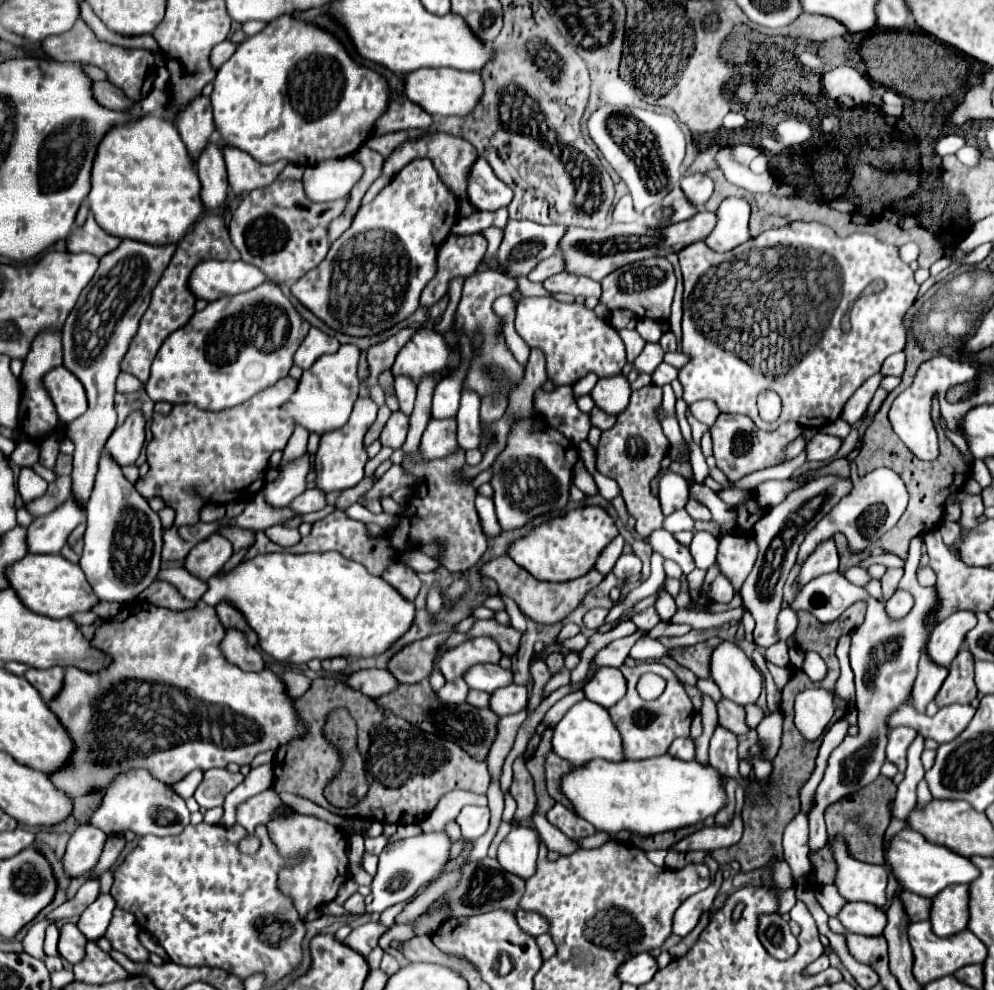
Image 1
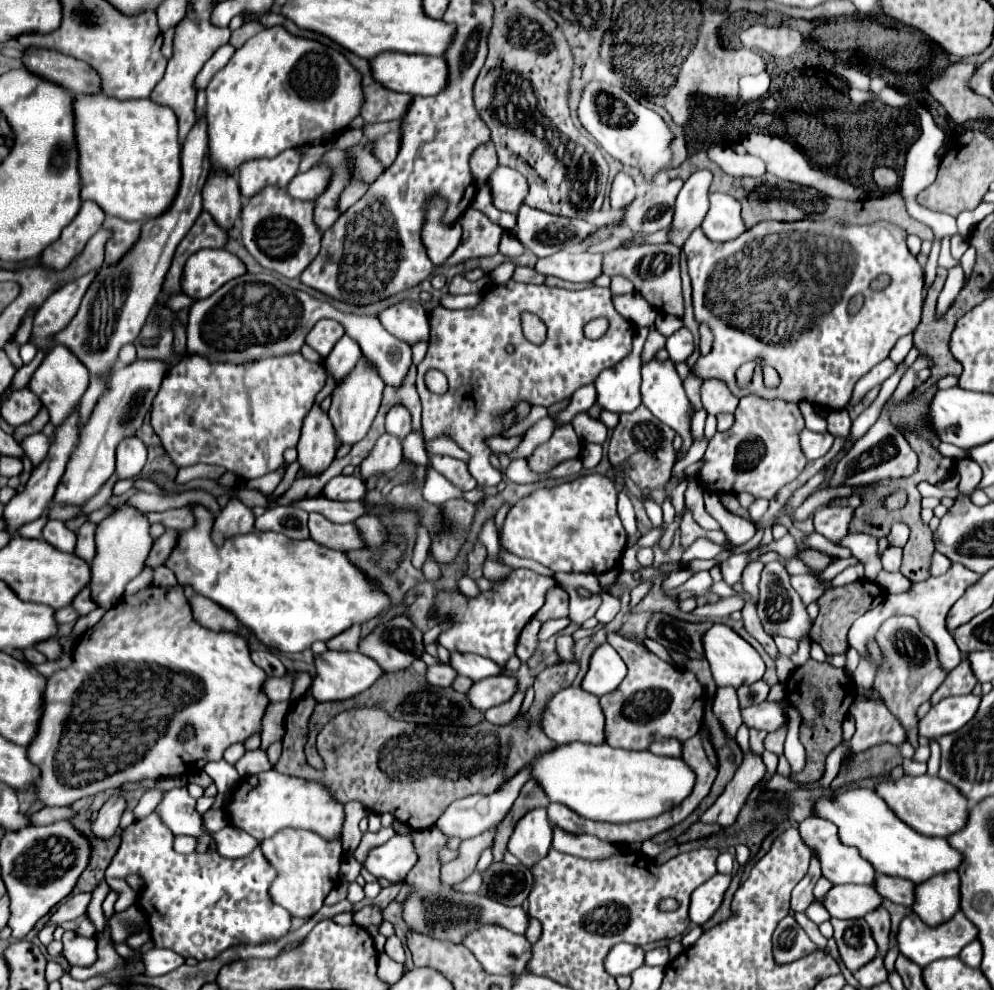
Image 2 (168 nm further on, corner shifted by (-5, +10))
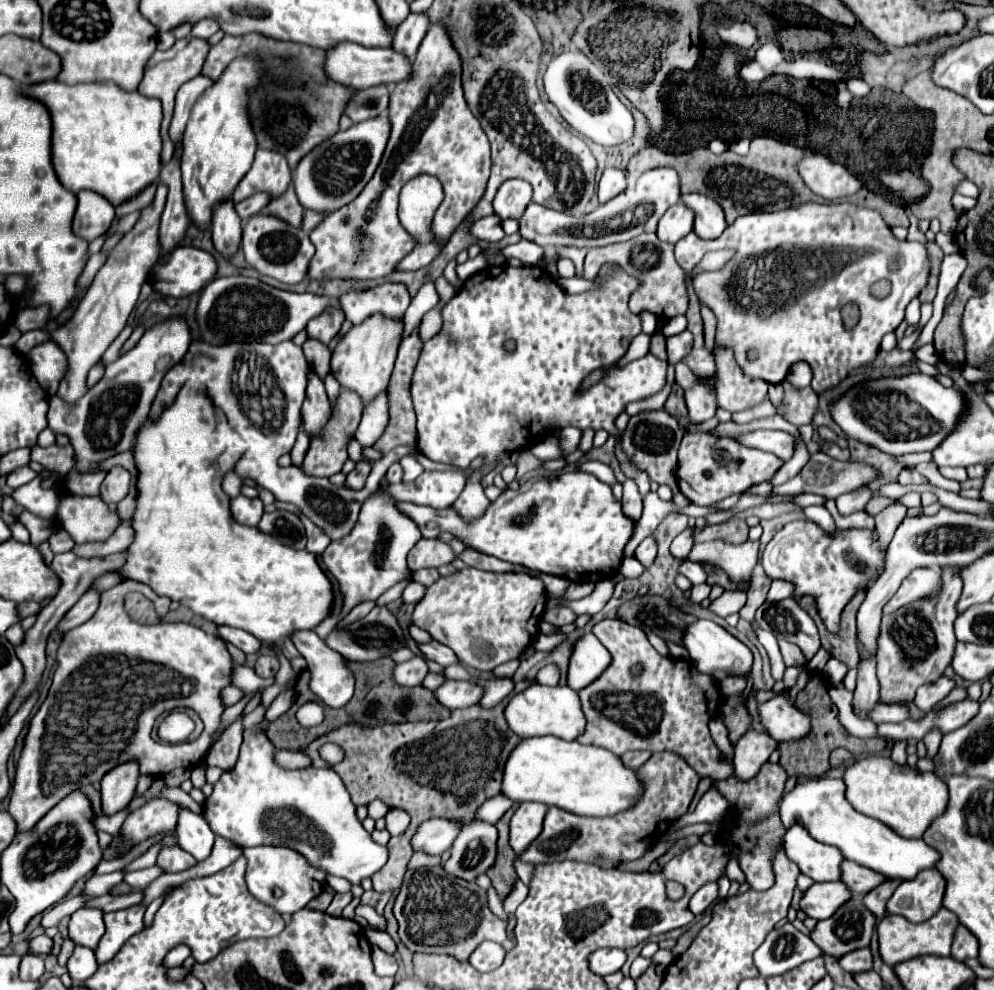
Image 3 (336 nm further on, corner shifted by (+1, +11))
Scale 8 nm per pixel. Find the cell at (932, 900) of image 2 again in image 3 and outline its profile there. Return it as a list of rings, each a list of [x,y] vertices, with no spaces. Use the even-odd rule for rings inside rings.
[[[936,868],[922,870],[914,880],[902,880],[886,904],[890,914],[900,914],[910,922],[924,922],[932,918],[940,906],[946,882]]]

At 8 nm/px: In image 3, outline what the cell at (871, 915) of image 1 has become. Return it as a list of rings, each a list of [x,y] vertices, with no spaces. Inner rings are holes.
[[[820,882],[802,894],[800,910],[814,920],[826,920],[846,900],[850,900],[850,890],[842,882]]]

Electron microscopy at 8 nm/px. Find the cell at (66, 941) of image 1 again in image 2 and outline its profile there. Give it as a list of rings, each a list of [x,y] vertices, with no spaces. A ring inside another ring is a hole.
[[[64,931],[62,943],[64,943],[62,955],[68,959],[70,965],[88,967],[96,961],[96,939],[82,937],[76,931]]]

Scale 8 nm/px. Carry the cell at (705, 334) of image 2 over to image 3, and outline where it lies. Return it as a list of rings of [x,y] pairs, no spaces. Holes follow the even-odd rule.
[[[702,306],[702,320],[704,320],[704,338],[706,346],[714,348],[714,336],[716,336],[716,316],[708,306]]]

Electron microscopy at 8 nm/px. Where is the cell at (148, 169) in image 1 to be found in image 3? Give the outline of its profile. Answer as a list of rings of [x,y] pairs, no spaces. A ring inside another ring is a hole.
[[[46,80],[22,90],[24,96],[42,102],[52,118],[52,166],[64,188],[78,194],[80,190],[94,190],[106,196],[114,206],[122,204],[130,196],[144,190],[148,184],[156,184],[160,176],[160,122],[162,104],[156,98],[142,96],[138,92],[122,90],[112,82],[90,84],[62,84],[58,80]]]

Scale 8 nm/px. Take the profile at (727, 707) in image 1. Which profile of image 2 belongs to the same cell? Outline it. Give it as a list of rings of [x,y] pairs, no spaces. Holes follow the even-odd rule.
[[[758,703],[742,709],[742,721],[748,729],[764,729],[764,731],[776,731],[784,725],[784,711],[780,703]]]

